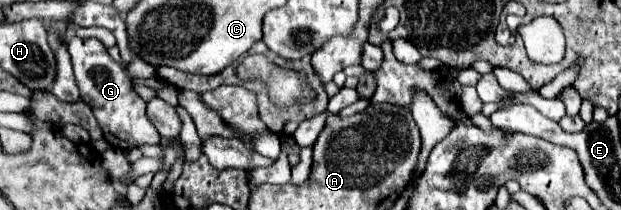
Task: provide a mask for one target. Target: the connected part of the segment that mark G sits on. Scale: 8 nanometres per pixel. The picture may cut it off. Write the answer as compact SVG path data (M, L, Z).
M71 38L69 54L73 62L75 80L81 90L81 100L87 102L105 134L113 134L127 144L159 144L159 132L153 128L145 114L145 102L133 92L131 78L125 68L113 62L105 46L97 38Z

